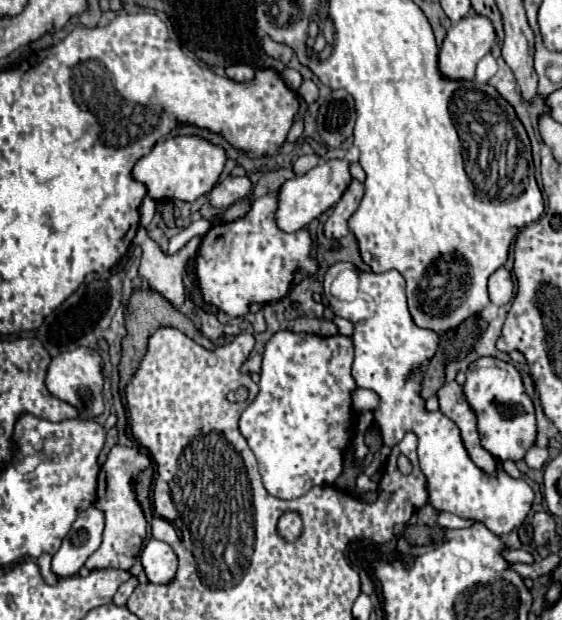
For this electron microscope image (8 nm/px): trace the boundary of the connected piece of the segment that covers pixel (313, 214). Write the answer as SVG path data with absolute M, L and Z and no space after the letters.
M328 160L322 166L312 168L304 176L286 180L276 194L278 196L278 208L276 208L274 220L276 220L278 228L282 228L284 232L296 232L296 230L304 228L308 222L318 218L322 212L326 212L330 206L334 206L342 198L344 190L350 184L350 178L352 176L348 172L346 160Z

